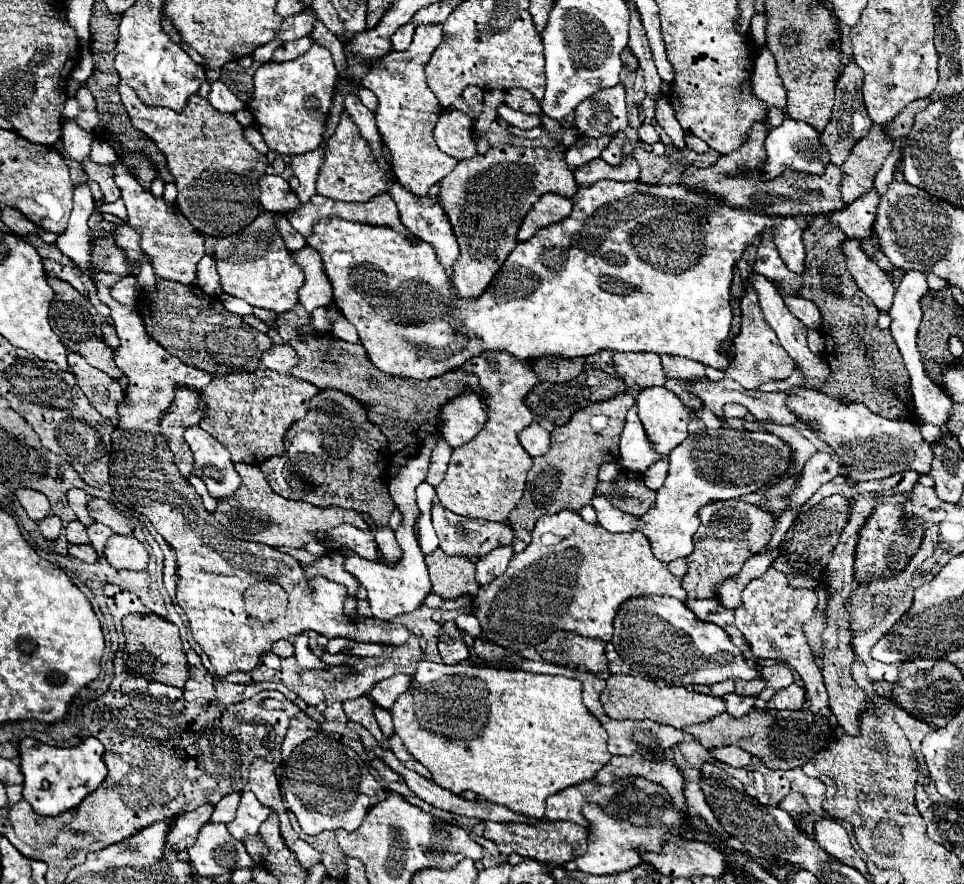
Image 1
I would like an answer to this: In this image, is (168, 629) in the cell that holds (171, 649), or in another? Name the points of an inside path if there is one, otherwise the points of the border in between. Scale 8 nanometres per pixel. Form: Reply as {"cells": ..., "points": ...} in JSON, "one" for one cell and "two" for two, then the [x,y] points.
{"cells":"one","points":[[168,639]]}

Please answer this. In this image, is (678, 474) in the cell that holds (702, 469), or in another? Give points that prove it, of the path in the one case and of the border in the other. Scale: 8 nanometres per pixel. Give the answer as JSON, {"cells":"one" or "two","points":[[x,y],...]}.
{"cells":"one","points":[[690,466]]}

